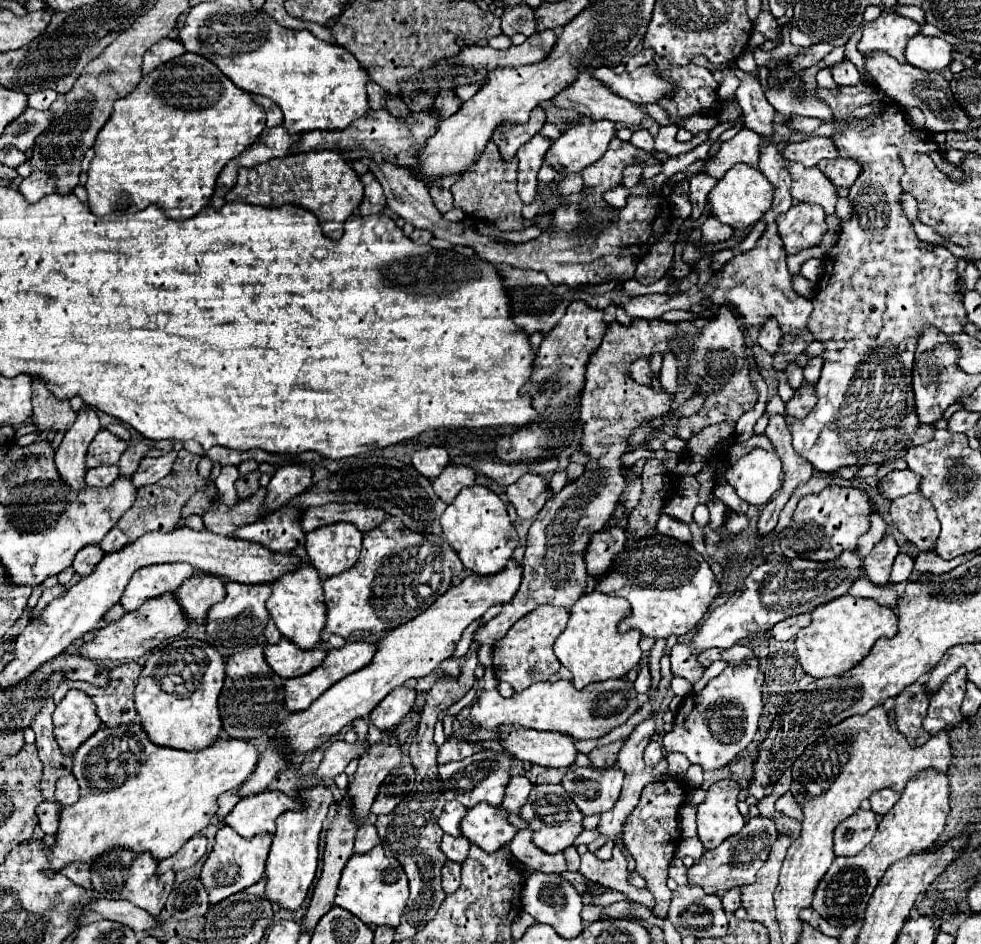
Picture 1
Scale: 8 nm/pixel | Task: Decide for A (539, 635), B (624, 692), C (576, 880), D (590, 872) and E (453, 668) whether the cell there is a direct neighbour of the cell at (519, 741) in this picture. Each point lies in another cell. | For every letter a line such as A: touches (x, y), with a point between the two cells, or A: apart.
A: apart
B: touches (534, 730)
C: apart
D: apart
E: apart

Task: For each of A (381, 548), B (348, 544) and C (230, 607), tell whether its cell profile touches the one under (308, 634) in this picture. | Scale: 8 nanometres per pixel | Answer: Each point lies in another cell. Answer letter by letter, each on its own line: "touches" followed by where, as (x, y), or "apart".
A: touches (326, 607)
B: touches (314, 568)
C: touches (267, 600)

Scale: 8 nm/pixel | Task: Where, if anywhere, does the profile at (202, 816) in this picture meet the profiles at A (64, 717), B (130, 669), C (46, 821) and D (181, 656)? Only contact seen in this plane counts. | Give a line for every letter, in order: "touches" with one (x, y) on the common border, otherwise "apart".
A: touches (85, 740)
B: touches (120, 725)
C: touches (59, 821)
D: touches (173, 747)

